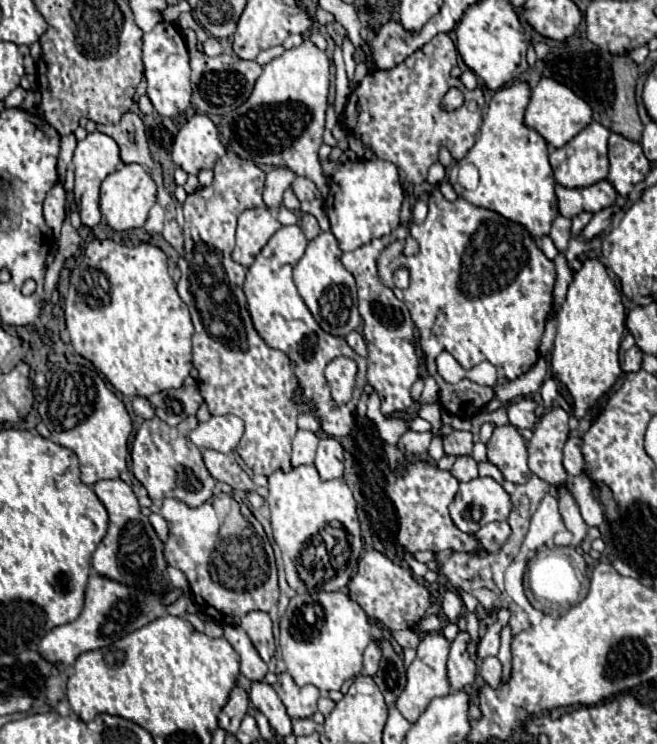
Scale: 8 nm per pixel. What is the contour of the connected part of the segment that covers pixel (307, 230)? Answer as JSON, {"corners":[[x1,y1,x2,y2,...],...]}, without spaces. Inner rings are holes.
{"corners":[[303,213,301,215,301,229,303,229,303,233,305,233,305,237,311,241,311,239,315,239,319,233,321,233,321,229,319,229,319,225,317,225,317,219,313,217,313,215,307,215,307,213]]}

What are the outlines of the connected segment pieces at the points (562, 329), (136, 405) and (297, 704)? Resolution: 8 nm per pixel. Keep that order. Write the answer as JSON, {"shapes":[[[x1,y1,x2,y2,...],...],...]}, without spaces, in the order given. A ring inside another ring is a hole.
{"shapes":[[[587,259,581,269,573,275,573,281,569,285,567,297,561,305,559,317,557,317,557,335,555,335,555,345,551,351,551,371,553,377,559,379,569,393,573,395,574,411,577,418,585,417,585,413,621,379,623,371,619,367,619,345,625,333,625,307,621,301,621,295,611,281,605,265,597,259]],[[135,397,135,399,133,399,133,413,135,413,137,417,141,417,141,419,151,419,151,417,155,415,153,407,151,407,149,401,143,399,143,397]],[[281,673,273,687,279,693,283,705,287,707,287,715,291,719,307,719,317,711,317,699,319,699,317,687,313,685,297,687,289,673]]]}

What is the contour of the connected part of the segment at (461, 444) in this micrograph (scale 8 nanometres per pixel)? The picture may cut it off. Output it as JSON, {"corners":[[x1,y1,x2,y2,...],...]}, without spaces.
{"corners":[[453,431,451,435,443,437,443,447,447,455,471,455,473,437,469,431]]}

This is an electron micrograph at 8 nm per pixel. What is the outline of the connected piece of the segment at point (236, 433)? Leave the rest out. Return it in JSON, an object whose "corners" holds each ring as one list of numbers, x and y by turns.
{"corners":[[235,415,211,417,205,423,199,423,189,439,199,449,215,449,221,453,231,453,243,435,243,421]]}

